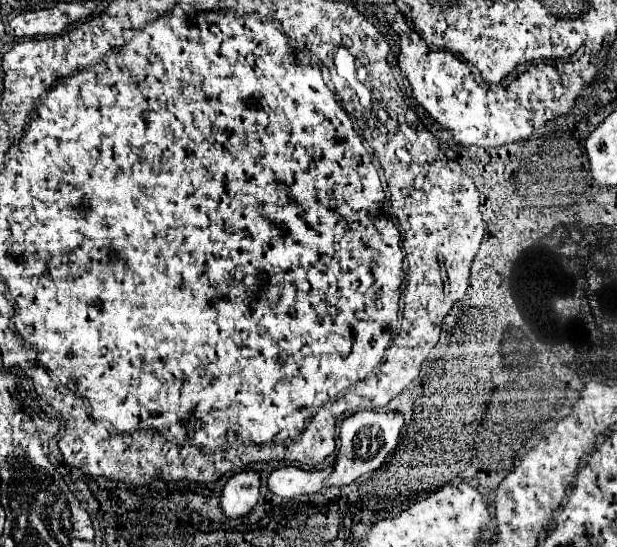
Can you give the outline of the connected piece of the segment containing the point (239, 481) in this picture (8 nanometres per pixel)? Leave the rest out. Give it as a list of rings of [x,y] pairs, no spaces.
[[[244,470],[238,474],[232,474],[232,478],[226,482],[222,496],[220,496],[220,508],[224,516],[228,518],[240,518],[246,516],[258,502],[260,494],[260,476],[254,470]]]

